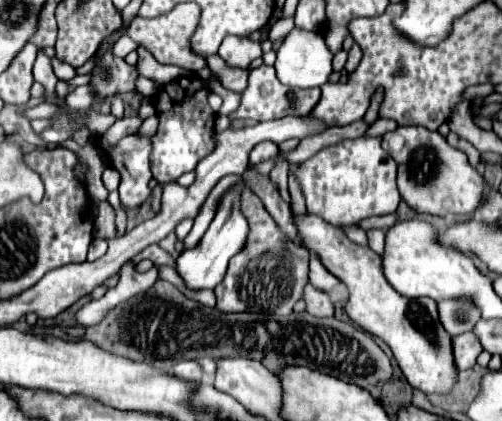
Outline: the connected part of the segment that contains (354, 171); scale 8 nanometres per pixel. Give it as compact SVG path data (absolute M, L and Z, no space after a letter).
M355 138L327 146L299 166L297 178L307 200L307 212L333 226L349 226L371 216L391 214L401 200L395 184L397 164L381 148L381 138Z

